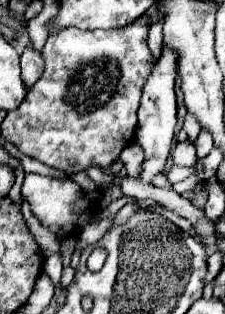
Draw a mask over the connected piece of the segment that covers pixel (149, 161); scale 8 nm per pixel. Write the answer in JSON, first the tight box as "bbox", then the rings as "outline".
{"bbox":[137,48,177,184],"outline":[[[163,48],[161,58],[155,62],[155,68],[143,86],[143,98],[139,106],[139,126],[137,126],[137,142],[141,144],[145,152],[145,160],[141,164],[141,174],[139,180],[145,184],[151,184],[157,174],[165,172],[165,164],[171,152],[171,142],[173,142],[173,132],[175,132],[175,116],[177,116],[177,104],[175,104],[175,70],[177,56],[169,50]]]}

